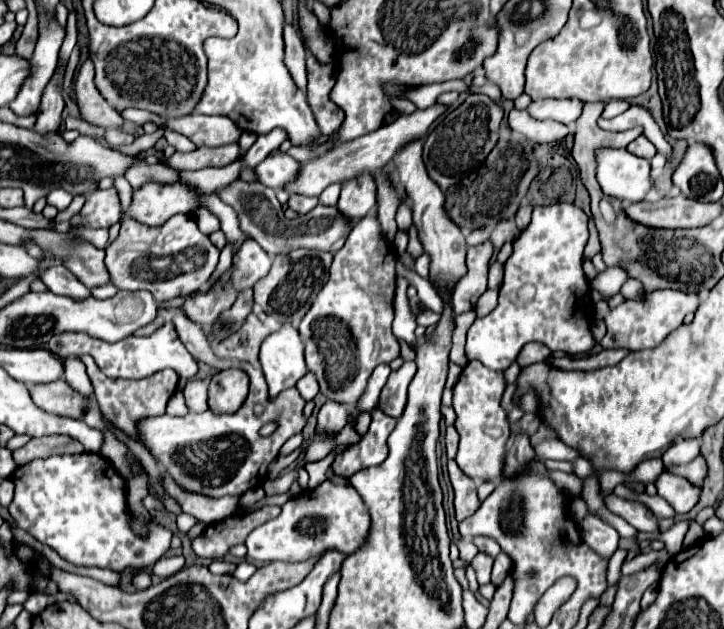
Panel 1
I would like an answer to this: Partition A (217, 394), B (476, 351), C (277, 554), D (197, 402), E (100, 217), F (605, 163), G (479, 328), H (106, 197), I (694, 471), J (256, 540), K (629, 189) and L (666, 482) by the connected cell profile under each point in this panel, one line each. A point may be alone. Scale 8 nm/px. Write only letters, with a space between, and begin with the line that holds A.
A
B G
C J
D
E H
F K
I
L

